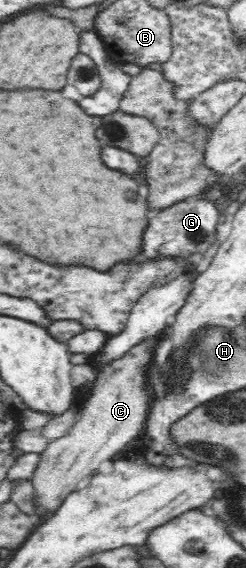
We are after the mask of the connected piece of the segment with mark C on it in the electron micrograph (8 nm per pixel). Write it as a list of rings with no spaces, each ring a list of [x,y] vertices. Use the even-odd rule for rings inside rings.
[[[137,343],[119,359],[105,364],[98,372],[88,398],[80,406],[82,416],[78,422],[73,423],[68,434],[47,444],[31,478],[34,486],[32,503],[40,521],[48,519],[68,495],[85,485],[102,462],[112,460],[114,454],[124,450],[126,444],[144,429],[149,409],[148,396],[146,390],[140,388],[146,386],[146,364],[153,358],[153,348]]]

